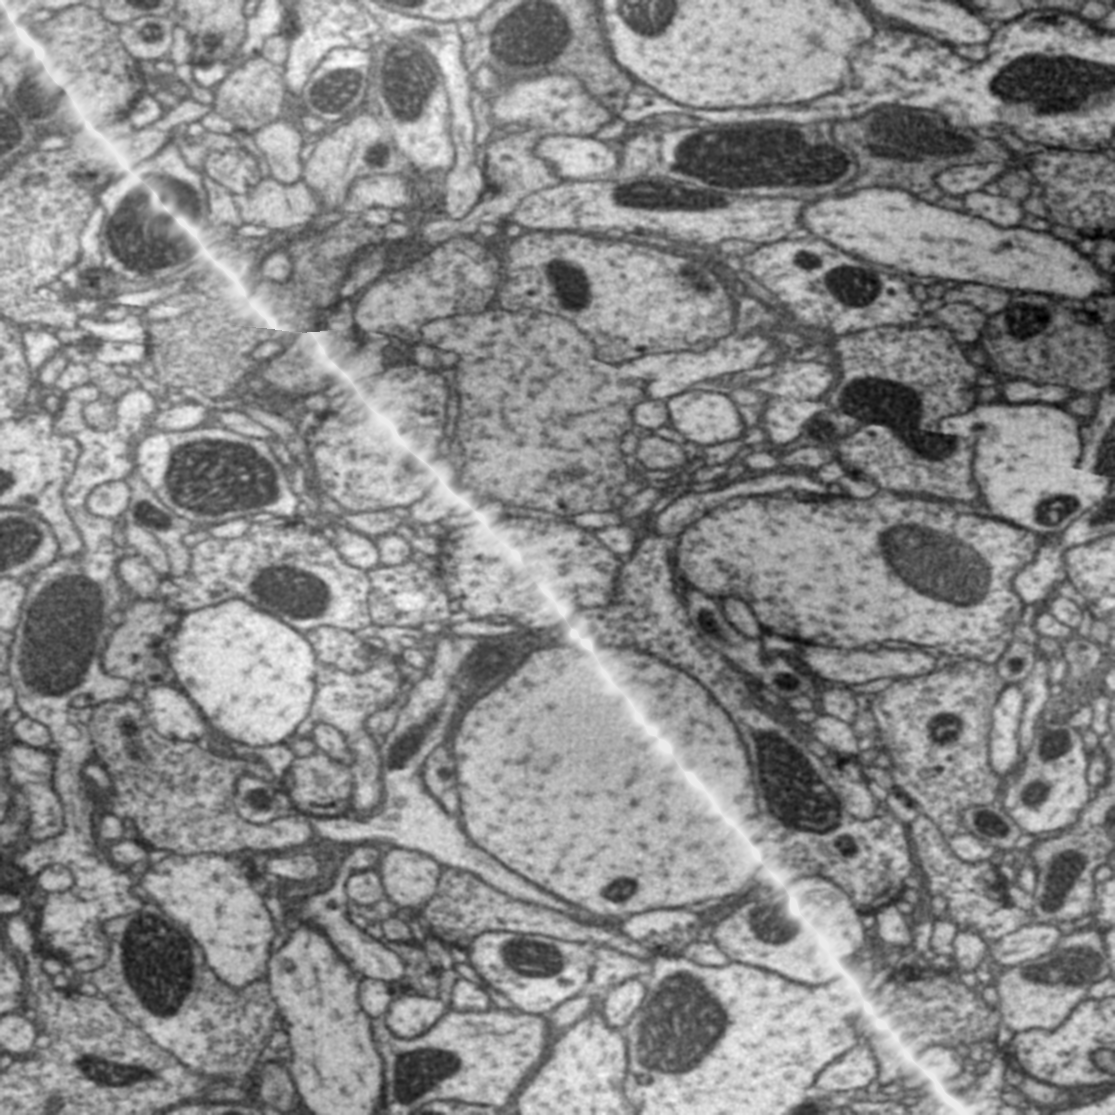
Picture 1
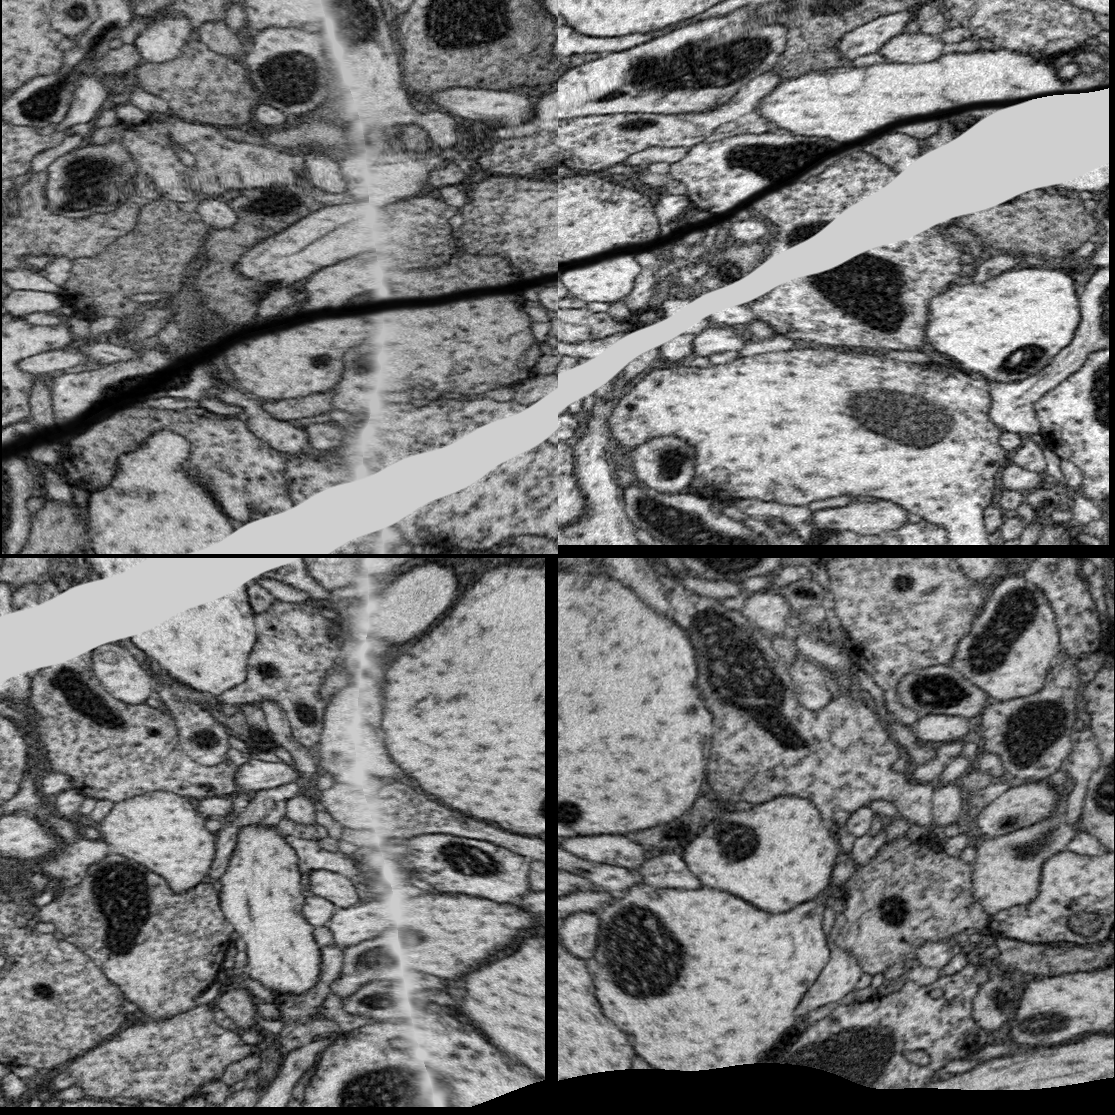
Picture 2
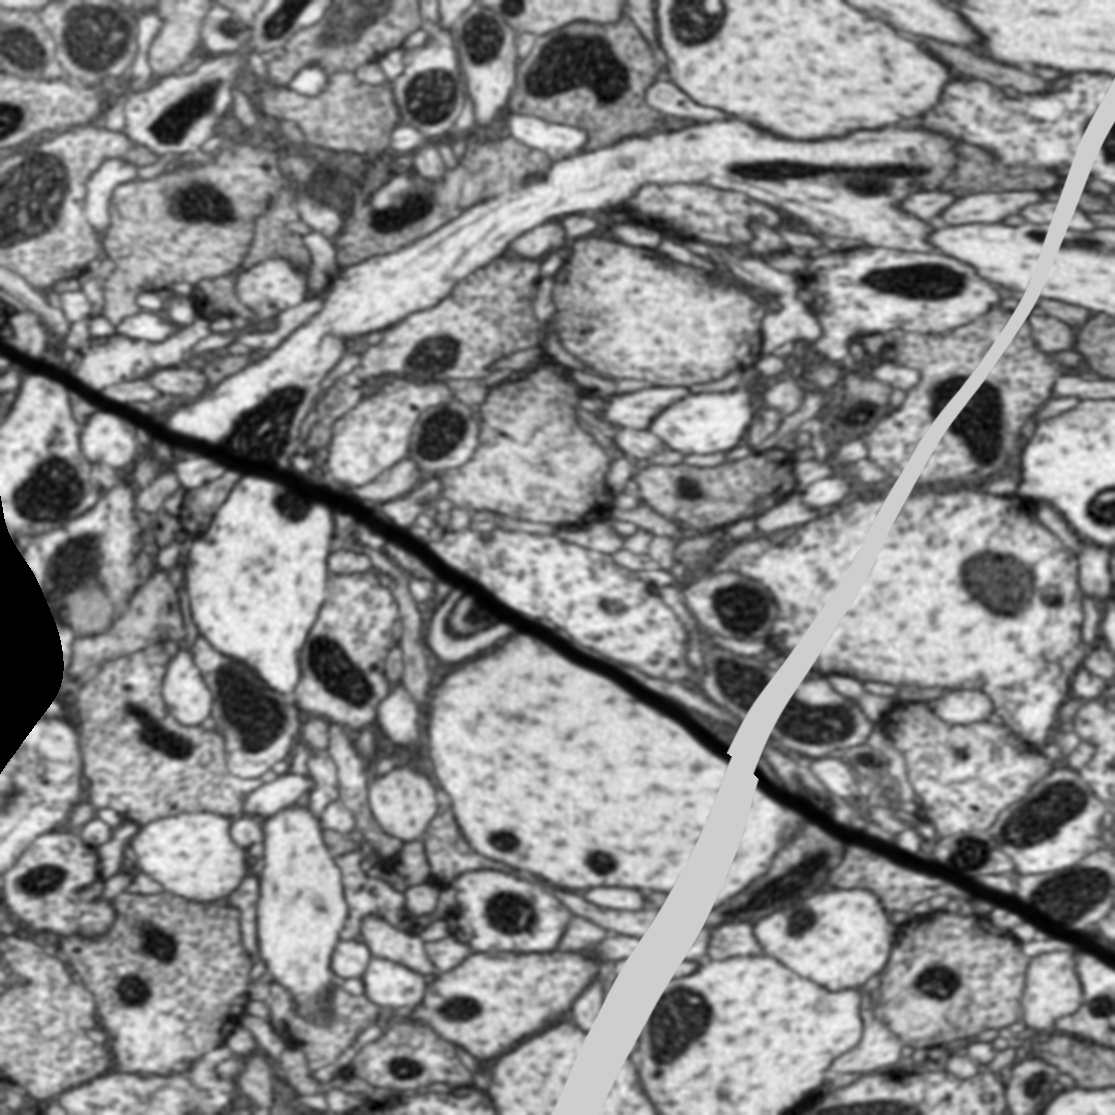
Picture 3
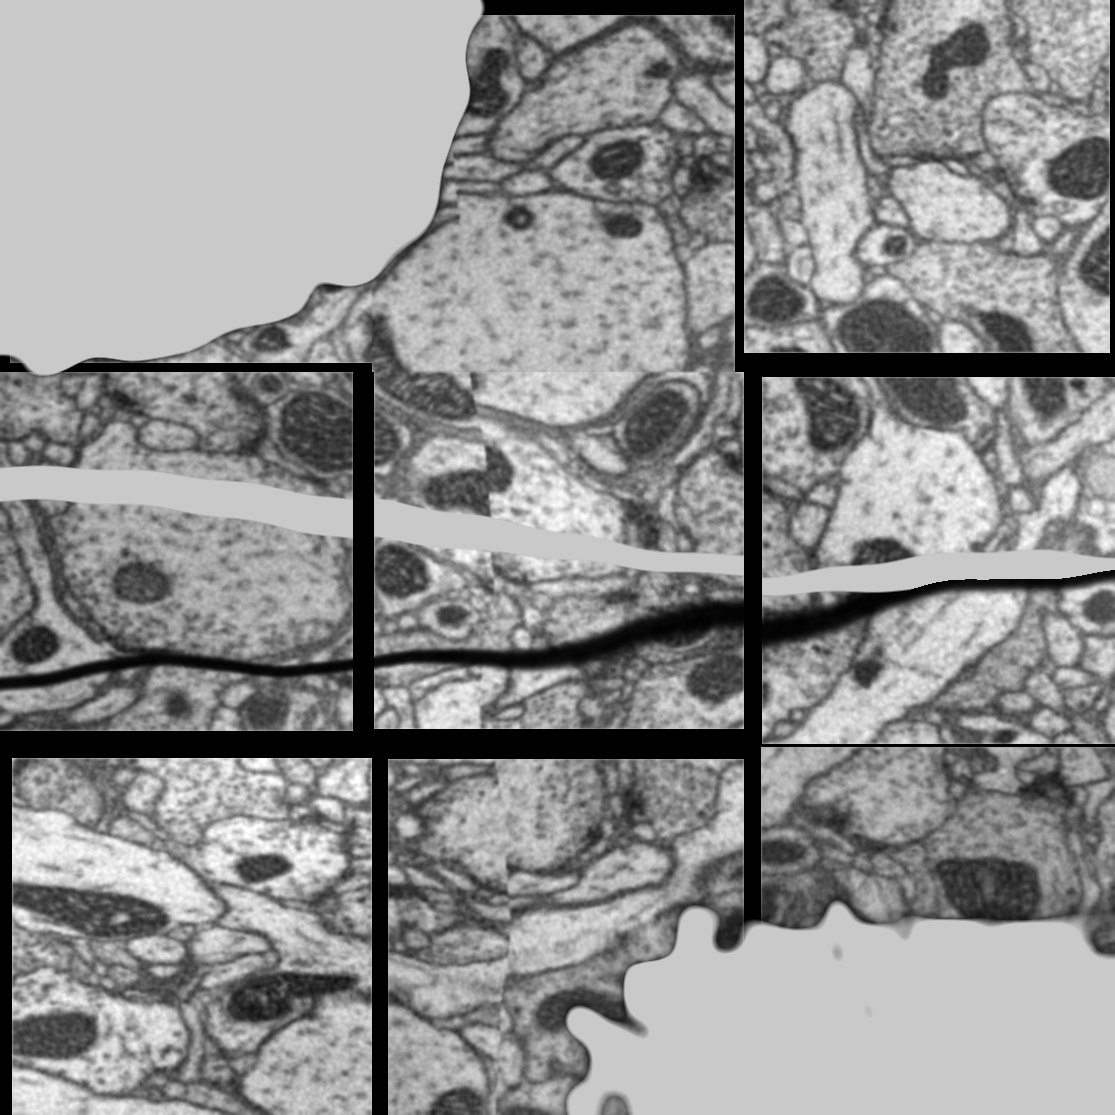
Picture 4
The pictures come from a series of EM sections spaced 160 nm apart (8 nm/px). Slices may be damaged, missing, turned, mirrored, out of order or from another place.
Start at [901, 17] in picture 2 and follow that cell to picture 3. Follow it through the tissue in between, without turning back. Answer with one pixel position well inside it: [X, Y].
[986, 208]

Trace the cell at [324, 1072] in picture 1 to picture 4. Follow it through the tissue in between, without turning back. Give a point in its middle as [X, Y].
[828, 174]

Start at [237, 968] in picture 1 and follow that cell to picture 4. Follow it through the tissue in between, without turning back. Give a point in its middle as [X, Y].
[941, 205]

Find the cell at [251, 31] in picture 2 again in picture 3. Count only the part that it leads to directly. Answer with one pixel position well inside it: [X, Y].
[454, 1]

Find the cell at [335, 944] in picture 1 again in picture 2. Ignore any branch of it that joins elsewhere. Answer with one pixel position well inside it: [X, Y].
[326, 883]

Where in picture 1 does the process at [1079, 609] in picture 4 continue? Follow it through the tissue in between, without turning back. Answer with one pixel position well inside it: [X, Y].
[110, 501]

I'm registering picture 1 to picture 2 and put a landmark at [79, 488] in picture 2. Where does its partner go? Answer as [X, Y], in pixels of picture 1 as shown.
[165, 601]

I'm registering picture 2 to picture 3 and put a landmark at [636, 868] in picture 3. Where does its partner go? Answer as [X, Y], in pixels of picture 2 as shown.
[601, 819]

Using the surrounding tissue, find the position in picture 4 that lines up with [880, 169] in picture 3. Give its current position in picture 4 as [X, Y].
[291, 987]

